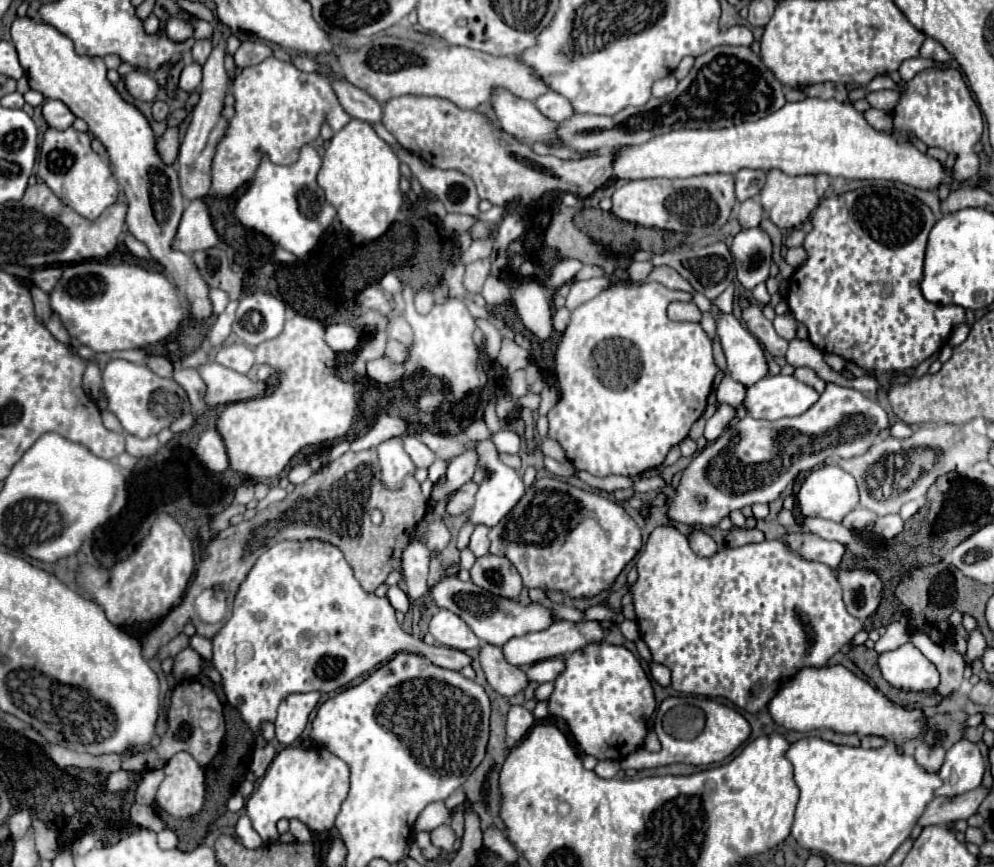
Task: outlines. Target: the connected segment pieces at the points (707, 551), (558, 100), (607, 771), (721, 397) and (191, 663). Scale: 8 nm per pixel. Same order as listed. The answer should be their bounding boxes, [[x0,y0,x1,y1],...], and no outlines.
[[689,532,717,558],[535,92,575,122],[595,762,619,778],[717,374,747,418],[173,648,201,680]]

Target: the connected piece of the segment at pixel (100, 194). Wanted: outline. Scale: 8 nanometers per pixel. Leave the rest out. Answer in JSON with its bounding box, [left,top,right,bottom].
[37,128,119,220]

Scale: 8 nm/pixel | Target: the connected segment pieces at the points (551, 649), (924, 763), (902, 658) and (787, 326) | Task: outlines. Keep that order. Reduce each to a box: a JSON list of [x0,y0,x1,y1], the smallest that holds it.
[[503,622,605,666],[913,742,945,772],[879,644,939,690],[773,314,795,340]]

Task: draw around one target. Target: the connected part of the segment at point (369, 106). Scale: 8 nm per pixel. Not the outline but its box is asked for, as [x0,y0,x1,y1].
[319,68,383,122]

